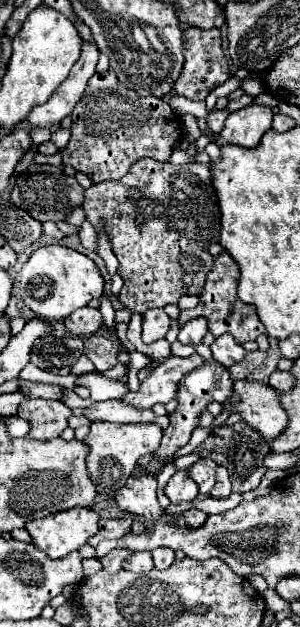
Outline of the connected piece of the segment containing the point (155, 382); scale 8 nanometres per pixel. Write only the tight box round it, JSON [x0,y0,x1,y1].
[123,353,205,409]

